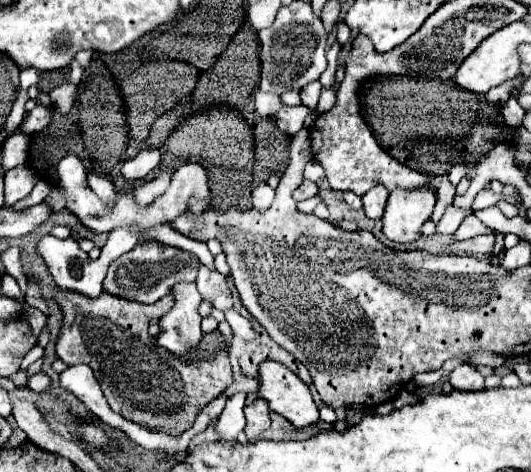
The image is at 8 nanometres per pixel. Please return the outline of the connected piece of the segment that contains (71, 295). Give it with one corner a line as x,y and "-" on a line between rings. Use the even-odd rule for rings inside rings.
56,287
56,303
62,311
62,329
56,343
56,355
66,365
86,363
96,371
110,409
128,421
144,425
152,431
182,435
190,429
200,409
216,399
232,383
228,353
220,351
210,361
180,361
168,351
156,347
148,337
150,319
166,315
174,299
164,295
152,305
112,297
102,289
100,297
82,297
76,291

